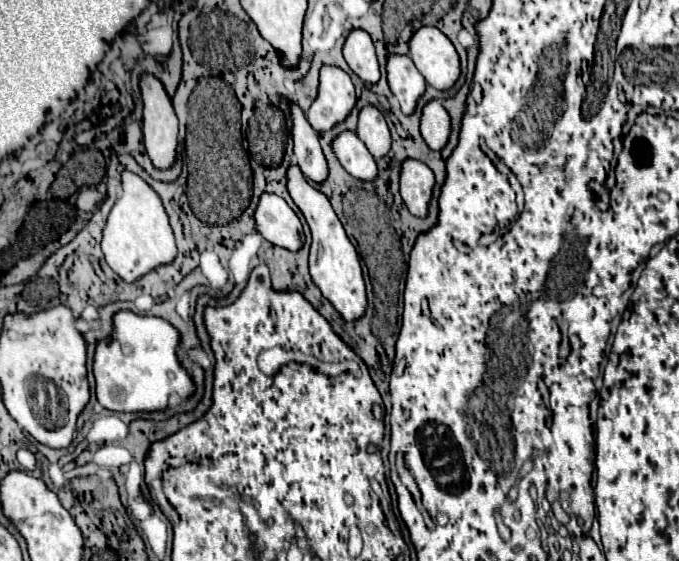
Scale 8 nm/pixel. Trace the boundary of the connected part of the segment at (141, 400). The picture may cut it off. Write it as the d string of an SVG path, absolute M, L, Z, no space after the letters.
M131 310L115 312L113 332L107 340L97 342L93 356L99 404L115 412L151 412L165 410L171 392L177 392L181 398L191 396L193 382L175 356L177 344L179 332L163 318L141 316Z

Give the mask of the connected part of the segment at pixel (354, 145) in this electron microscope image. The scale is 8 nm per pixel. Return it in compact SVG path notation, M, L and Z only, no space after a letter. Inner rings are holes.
M343 130L339 136L333 138L331 148L341 166L351 176L359 180L373 180L373 176L377 176L377 164L355 132Z

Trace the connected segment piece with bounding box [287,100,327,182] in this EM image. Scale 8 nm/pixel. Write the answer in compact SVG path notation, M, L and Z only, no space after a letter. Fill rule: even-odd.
M287 100L287 106L289 106L289 112L291 112L291 122L293 122L291 138L293 138L295 162L299 164L299 168L303 170L303 174L309 180L321 182L327 176L327 162L325 162L323 150L319 146L317 132L311 128L303 110L295 102Z

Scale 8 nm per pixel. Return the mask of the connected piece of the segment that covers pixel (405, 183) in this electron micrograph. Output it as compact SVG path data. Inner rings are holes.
M413 158L403 160L399 172L399 192L411 214L421 218L427 214L433 184L433 172L423 162Z

